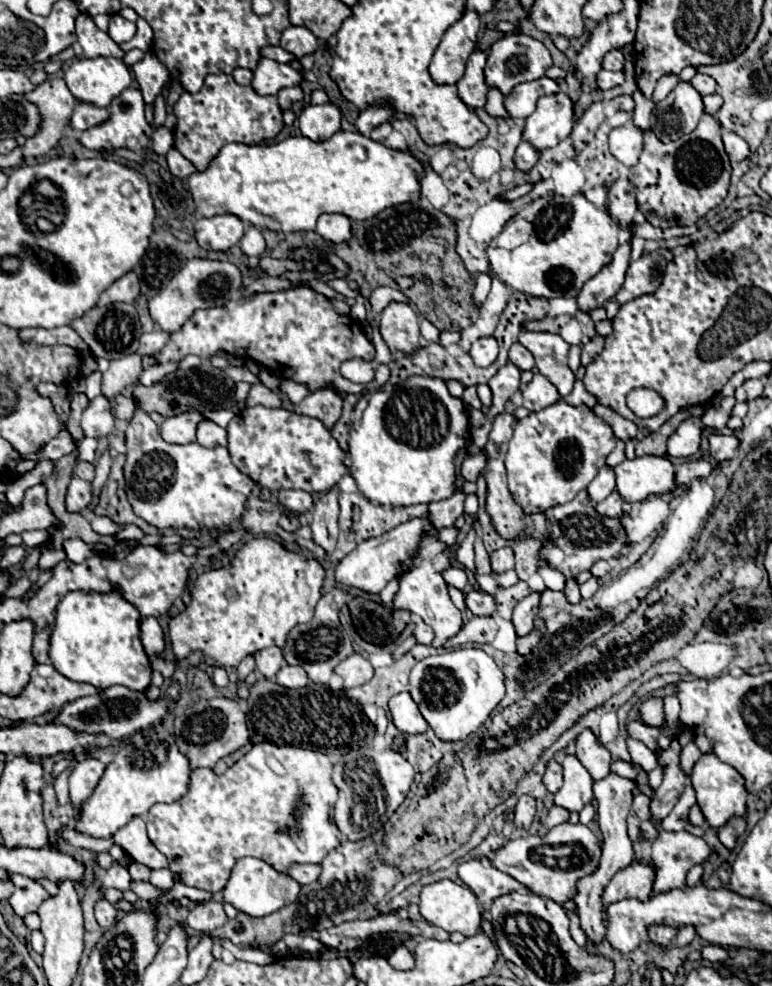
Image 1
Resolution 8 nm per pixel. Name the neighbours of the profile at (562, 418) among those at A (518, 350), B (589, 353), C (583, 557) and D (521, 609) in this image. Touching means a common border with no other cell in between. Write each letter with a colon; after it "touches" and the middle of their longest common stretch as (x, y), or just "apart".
A: apart
B: apart
C: touches (564, 503)
D: apart

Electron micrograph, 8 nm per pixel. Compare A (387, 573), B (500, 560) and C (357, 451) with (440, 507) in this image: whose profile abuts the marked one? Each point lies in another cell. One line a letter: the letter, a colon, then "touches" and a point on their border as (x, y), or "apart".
A: touches (431, 522)
B: apart
C: touches (443, 499)

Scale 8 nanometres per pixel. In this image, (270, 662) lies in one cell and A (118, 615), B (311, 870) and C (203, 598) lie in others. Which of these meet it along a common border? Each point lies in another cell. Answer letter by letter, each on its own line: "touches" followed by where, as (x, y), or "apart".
A: apart
B: apart
C: touches (267, 647)

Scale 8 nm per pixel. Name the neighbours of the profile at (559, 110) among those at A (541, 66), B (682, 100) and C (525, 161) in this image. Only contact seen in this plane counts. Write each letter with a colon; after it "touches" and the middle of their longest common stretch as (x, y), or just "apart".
A: apart
B: apart
C: touches (531, 145)

